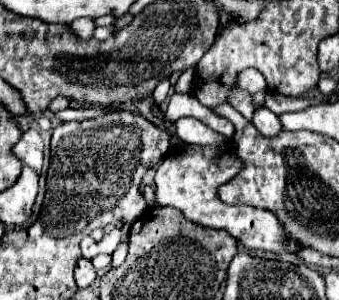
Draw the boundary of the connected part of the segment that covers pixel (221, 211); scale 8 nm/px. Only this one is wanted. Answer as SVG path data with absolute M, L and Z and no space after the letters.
M225 142L221 146L193 146L185 144L183 148L175 148L165 160L157 166L155 174L155 198L157 206L171 206L183 212L183 216L201 226L217 226L227 230L233 238L237 238L245 248L259 248L265 252L277 254L293 254L297 256L303 244L295 238L287 236L283 224L269 210L259 210L253 206L229 206L219 198L219 186L227 184L229 178L235 178L243 168L243 160L237 158L235 144Z

